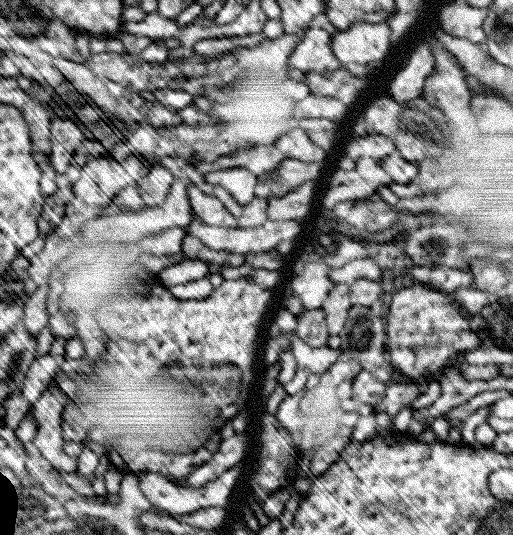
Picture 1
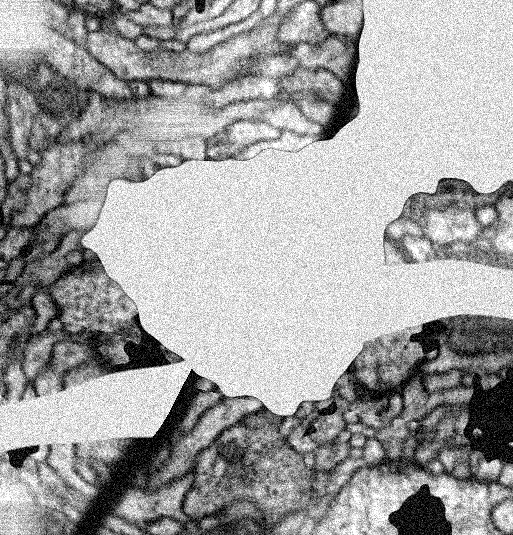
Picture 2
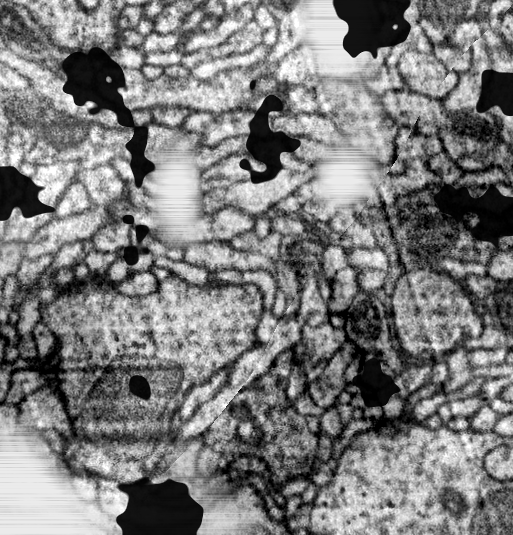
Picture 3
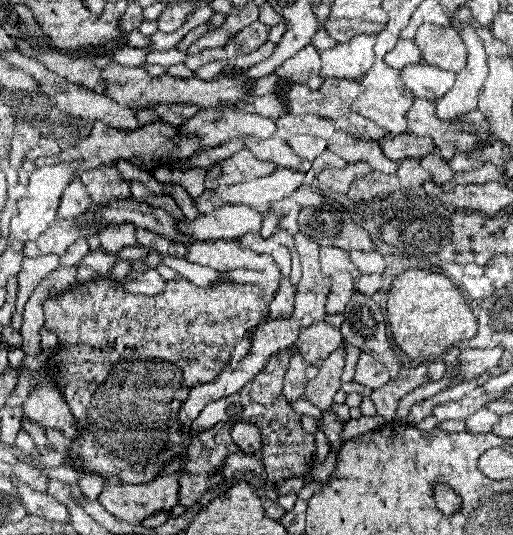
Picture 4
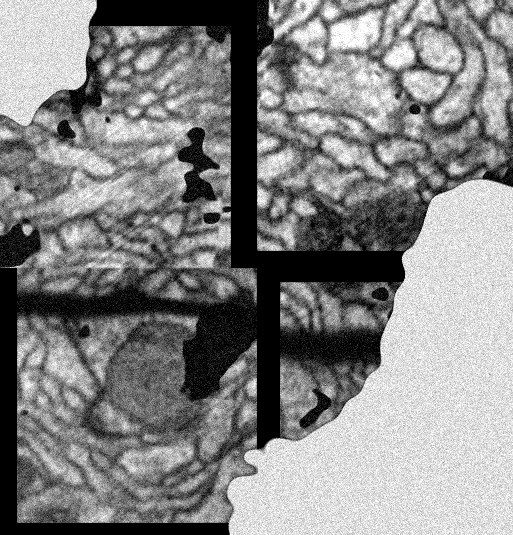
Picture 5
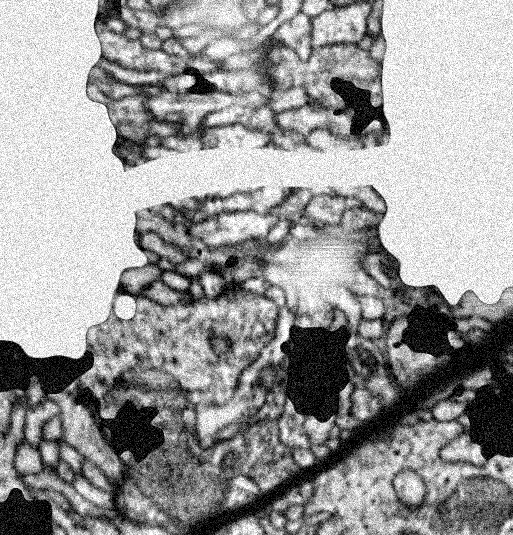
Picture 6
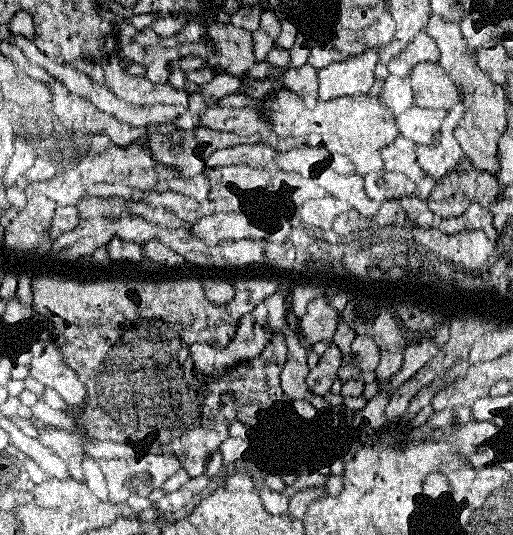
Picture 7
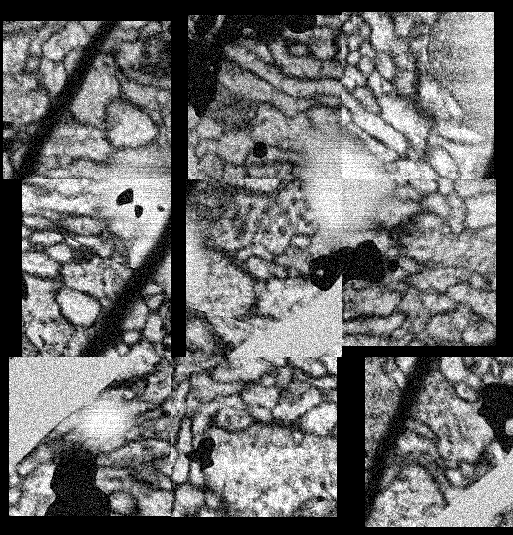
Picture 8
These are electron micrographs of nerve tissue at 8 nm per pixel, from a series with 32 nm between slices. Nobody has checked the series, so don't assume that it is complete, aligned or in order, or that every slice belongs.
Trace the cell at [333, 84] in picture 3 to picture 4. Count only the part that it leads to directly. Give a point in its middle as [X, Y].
[374, 89]

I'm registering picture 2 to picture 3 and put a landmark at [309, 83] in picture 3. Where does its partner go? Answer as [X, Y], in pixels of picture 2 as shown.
[314, 40]

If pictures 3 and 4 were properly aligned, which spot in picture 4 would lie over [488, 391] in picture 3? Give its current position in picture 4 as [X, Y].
[483, 391]

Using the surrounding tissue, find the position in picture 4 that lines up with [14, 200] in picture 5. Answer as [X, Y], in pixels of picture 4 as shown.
[36, 148]

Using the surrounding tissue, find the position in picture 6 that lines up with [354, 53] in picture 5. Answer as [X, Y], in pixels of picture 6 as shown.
[340, 45]

